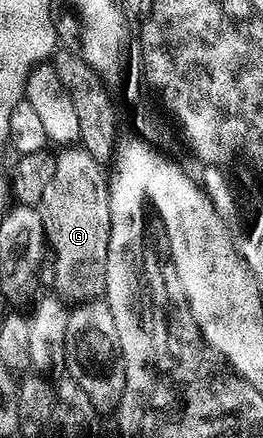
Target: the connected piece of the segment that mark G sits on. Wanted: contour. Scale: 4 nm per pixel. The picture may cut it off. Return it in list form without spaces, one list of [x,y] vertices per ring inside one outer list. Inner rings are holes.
[[[65,145],[56,152],[57,164],[55,165],[55,173],[51,176],[50,183],[47,184],[47,190],[43,193],[39,204],[39,210],[43,217],[43,227],[45,229],[45,237],[47,240],[48,250],[51,252],[52,258],[55,259],[55,281],[53,287],[58,295],[66,301],[88,301],[102,294],[105,286],[105,270],[107,269],[107,245],[111,237],[111,209],[109,208],[109,184],[110,180],[106,177],[106,168],[99,161],[95,161],[95,157],[91,157],[91,153],[87,153],[85,148],[80,145]]]

